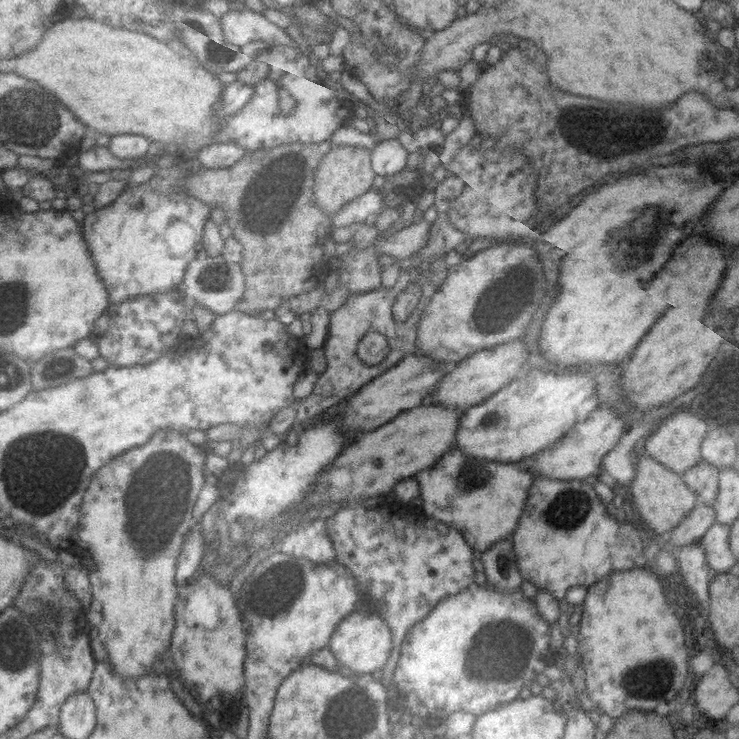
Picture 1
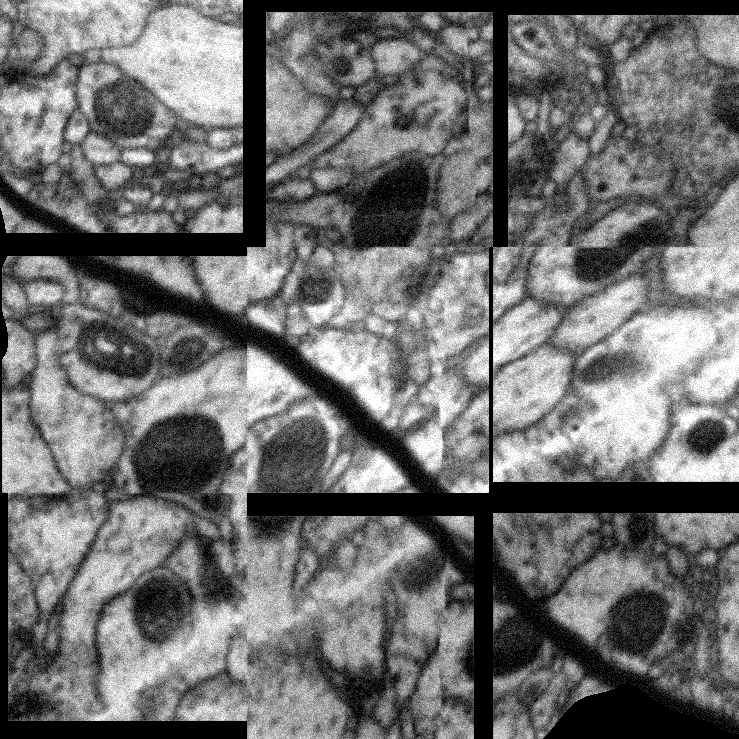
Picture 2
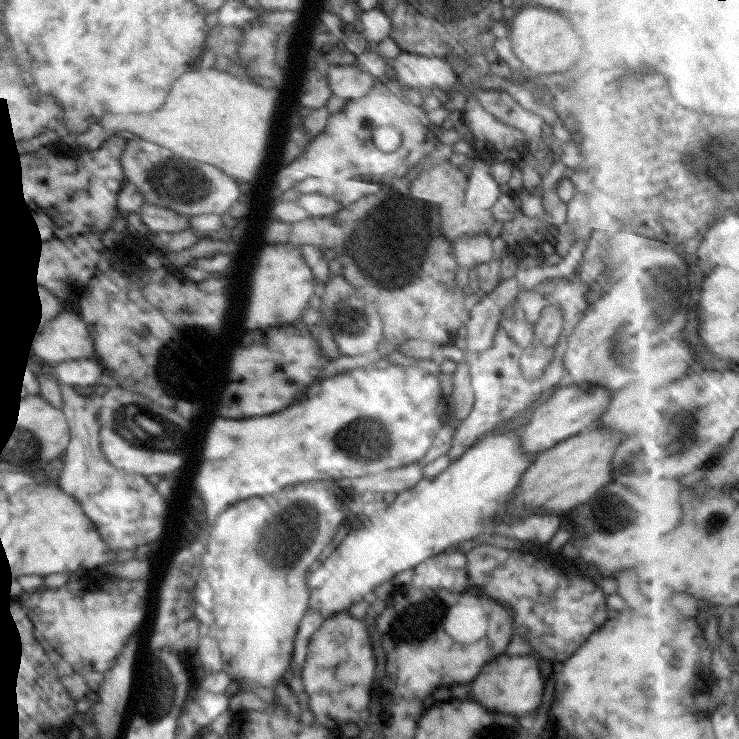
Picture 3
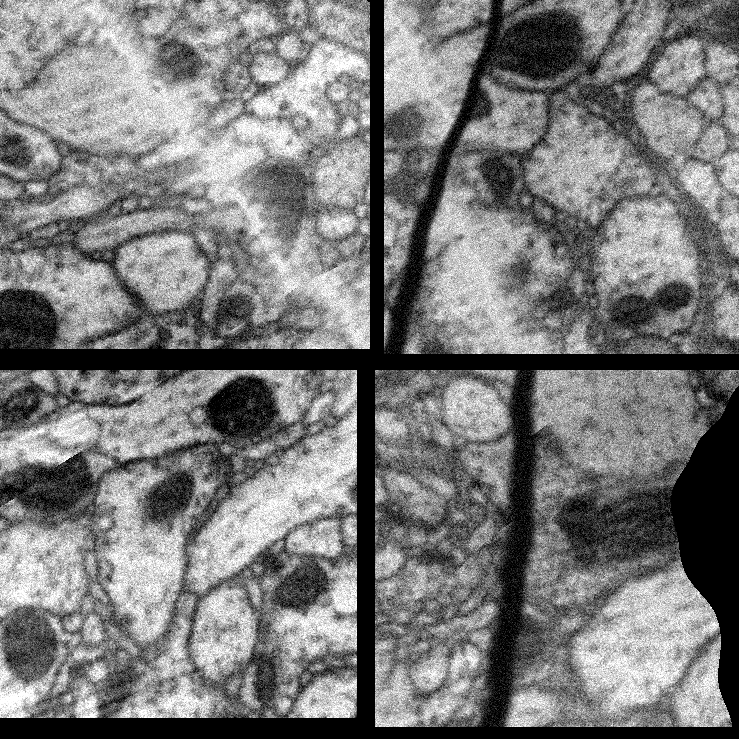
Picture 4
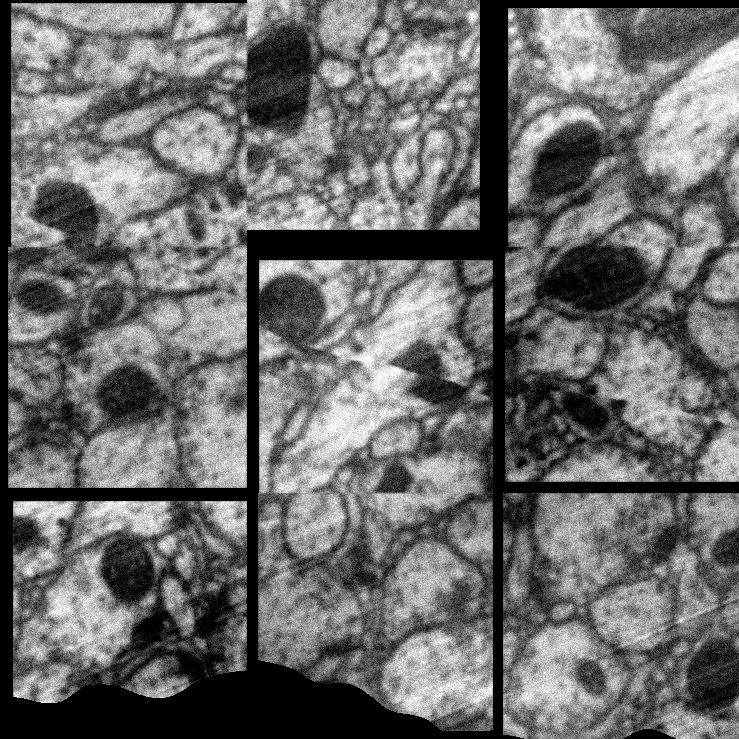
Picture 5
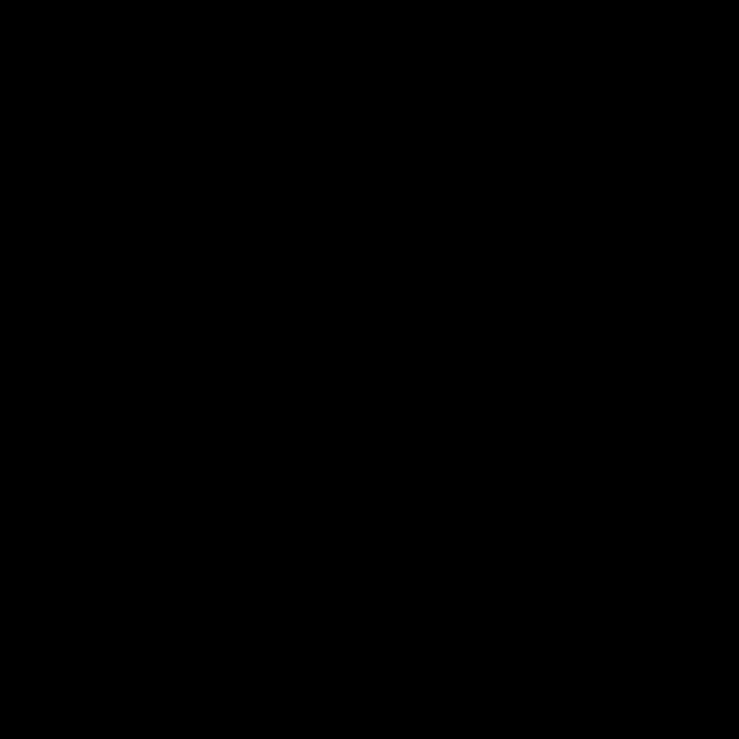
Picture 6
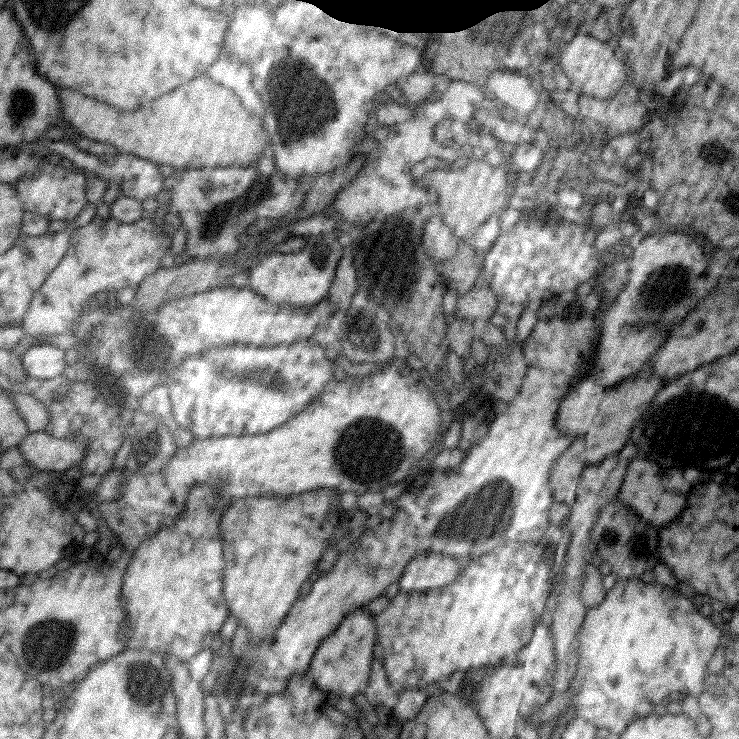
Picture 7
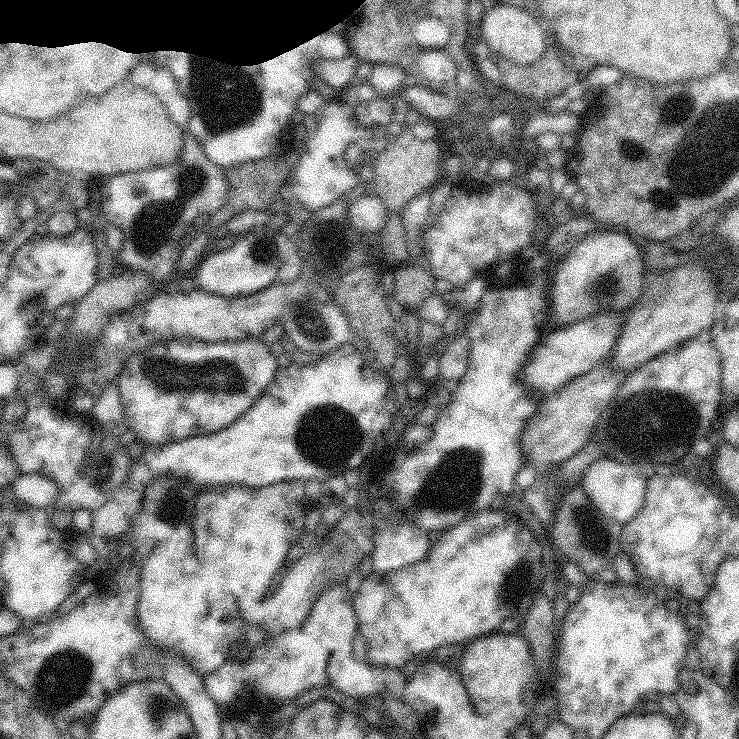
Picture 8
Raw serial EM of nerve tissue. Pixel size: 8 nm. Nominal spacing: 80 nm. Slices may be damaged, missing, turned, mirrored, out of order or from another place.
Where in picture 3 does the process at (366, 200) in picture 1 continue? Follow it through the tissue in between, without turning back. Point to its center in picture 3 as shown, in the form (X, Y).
(472, 250)

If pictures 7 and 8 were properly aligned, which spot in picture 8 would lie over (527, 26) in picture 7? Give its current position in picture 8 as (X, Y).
(441, 1)

